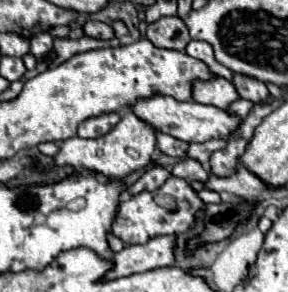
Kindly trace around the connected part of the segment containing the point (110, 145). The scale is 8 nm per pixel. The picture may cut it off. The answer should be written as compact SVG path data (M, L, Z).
M127 112L121 122L115 126L115 130L111 130L109 134L101 136L101 138L93 138L93 140L85 140L85 138L67 138L61 148L59 154L55 158L43 156L37 152L39 160L43 166L73 166L73 168L89 168L95 170L99 174L105 174L109 178L123 178L135 170L145 168L151 162L151 154L155 150L155 132L151 126L147 126L145 122L141 122L133 112Z

